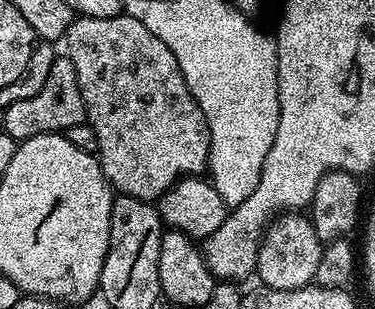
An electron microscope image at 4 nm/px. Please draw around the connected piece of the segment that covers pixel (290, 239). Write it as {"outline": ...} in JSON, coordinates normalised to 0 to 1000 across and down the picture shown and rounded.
{"outline":[[[803,686],[755,689],[731,706],[709,735],[709,754],[699,764],[699,783],[688,803],[688,864],[683,896],[707,932],[744,935],[747,942],[779,942],[805,935],[813,922],[829,919],[843,890],[843,864],[853,864],[853,825],[864,803],[864,783],[848,770],[837,744],[837,718],[824,699]]]}

